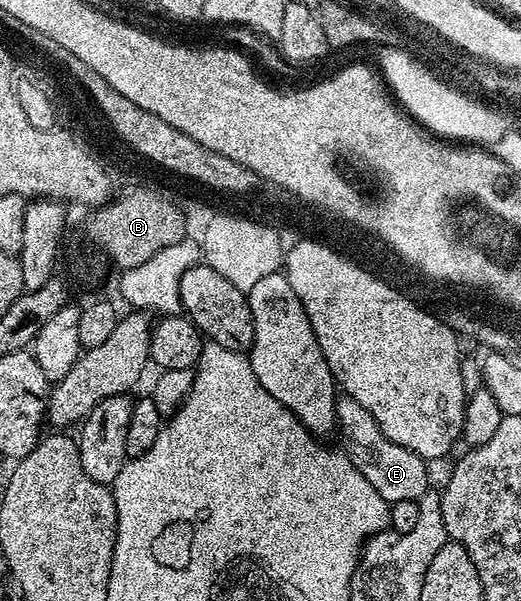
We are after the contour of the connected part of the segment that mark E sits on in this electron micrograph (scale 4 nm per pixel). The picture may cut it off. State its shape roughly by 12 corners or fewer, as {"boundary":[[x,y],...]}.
{"boundary":[[352,397],[336,400],[343,451],[388,503],[428,492],[428,462]]}

